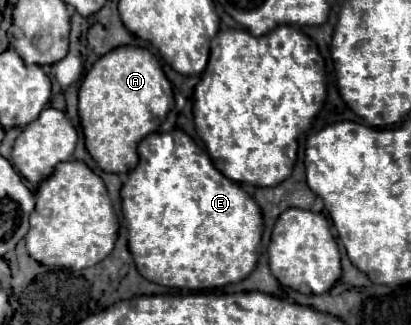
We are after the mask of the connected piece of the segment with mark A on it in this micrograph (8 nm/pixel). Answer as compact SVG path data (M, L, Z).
M119 47L103 55L78 89L78 111L85 147L107 173L127 173L137 165L137 143L159 129L167 117L173 91L157 57L143 47Z

